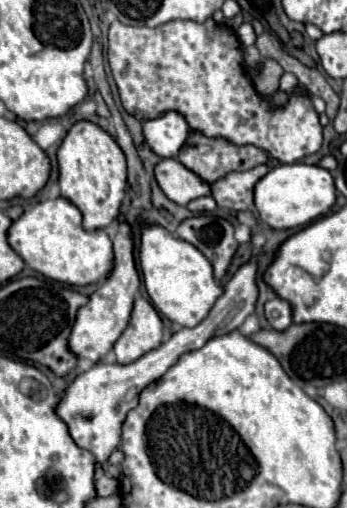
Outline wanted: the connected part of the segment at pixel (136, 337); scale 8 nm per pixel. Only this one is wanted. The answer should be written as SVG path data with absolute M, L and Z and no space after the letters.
M137 298L129 326L123 330L123 334L113 346L117 362L121 364L133 362L147 354L149 350L155 350L161 344L161 340L163 340L163 322L157 310L145 298Z

